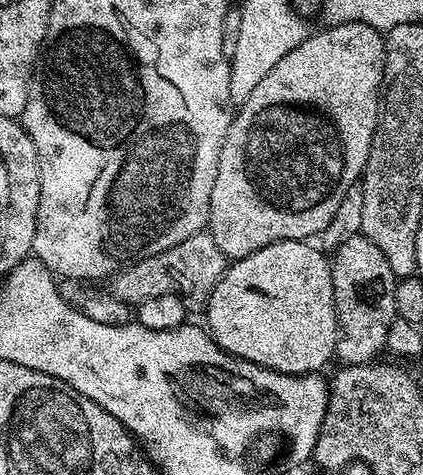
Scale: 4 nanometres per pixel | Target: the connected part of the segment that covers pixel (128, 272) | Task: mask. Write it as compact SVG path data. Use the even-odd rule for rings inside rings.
M208 231L190 234L178 246L170 246L170 250L162 250L150 258L142 258L137 264L116 273L111 281L111 291L129 302L142 301L146 298L158 298L158 294L173 292L187 306L189 313L203 313L208 306L208 299L218 286L222 274L227 270L230 261L218 250L218 242Z

